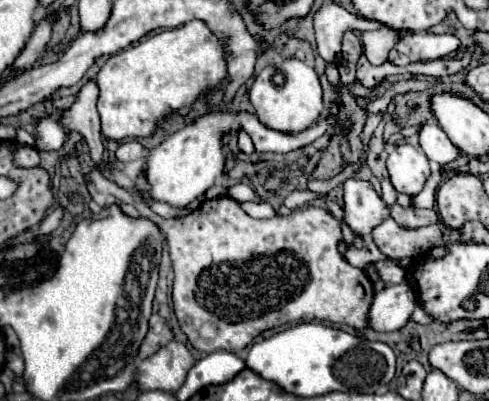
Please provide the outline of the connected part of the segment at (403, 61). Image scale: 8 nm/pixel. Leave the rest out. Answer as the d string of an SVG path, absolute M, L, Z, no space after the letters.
M408 33L398 39L390 53L390 61L404 67L414 61L434 61L448 57L460 49L460 39L456 35L432 35L432 33Z

